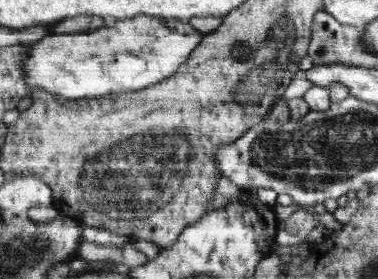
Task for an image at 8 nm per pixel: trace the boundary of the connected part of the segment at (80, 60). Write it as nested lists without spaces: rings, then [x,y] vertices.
[[[135,16],[128,20],[117,20],[113,27],[101,27],[75,34],[49,34],[33,42],[31,57],[24,64],[30,79],[30,93],[33,90],[49,91],[61,98],[79,99],[97,97],[105,93],[139,91],[172,77],[197,45],[200,34],[188,21],[177,18],[159,19],[155,16]]]

